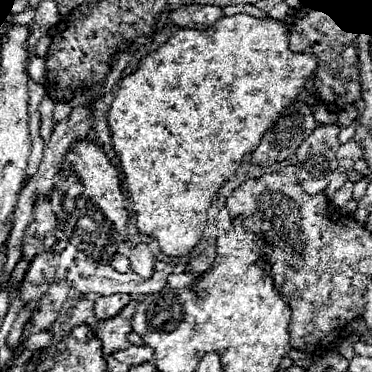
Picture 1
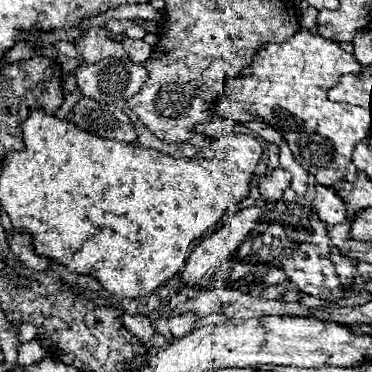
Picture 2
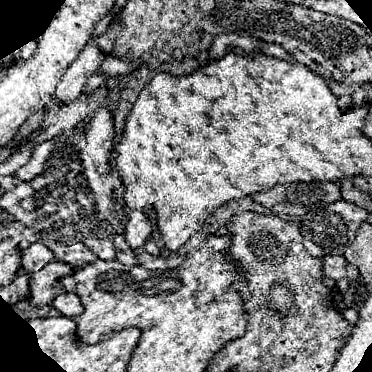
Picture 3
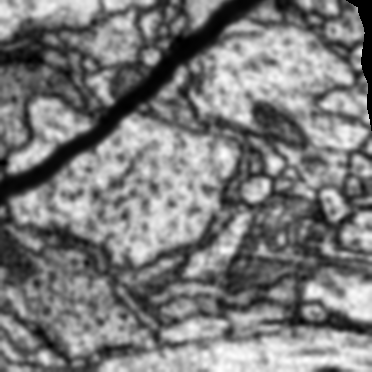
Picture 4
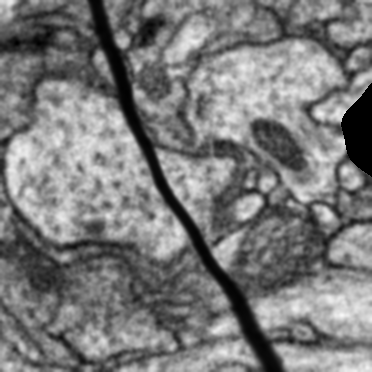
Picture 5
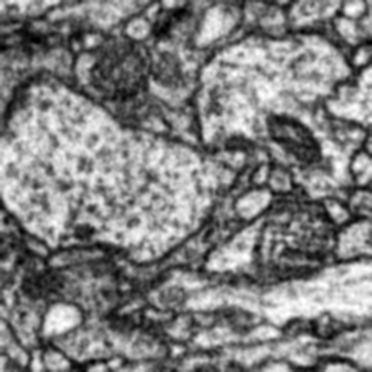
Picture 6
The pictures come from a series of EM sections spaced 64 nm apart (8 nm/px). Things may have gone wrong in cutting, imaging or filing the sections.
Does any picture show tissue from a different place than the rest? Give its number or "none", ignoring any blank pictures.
none

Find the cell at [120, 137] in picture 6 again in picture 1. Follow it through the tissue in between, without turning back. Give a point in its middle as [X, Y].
[193, 109]

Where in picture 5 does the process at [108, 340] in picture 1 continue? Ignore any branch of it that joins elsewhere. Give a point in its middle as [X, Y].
[369, 195]

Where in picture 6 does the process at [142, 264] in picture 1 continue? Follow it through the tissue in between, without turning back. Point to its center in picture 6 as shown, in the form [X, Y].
[250, 206]

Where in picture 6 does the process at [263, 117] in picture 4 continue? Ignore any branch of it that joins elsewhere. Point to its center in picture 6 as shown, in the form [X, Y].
[272, 91]

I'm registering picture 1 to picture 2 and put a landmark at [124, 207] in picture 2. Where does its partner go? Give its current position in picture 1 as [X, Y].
[195, 126]

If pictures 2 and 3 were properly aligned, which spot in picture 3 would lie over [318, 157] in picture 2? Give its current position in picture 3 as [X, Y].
[110, 277]

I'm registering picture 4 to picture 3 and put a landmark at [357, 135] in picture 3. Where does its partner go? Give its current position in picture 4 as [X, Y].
[35, 137]

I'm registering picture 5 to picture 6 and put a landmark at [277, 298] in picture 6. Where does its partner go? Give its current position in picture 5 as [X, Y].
[257, 307]

